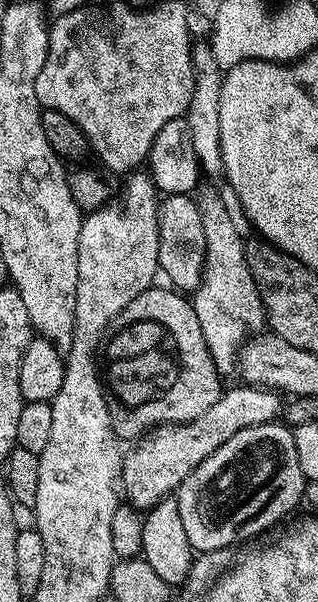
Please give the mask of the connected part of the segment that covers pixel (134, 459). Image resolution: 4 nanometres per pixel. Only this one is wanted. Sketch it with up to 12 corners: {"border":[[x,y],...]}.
{"border":[[239,384],[202,416],[125,453],[122,494],[146,512],[234,432],[281,417],[275,390]]}

